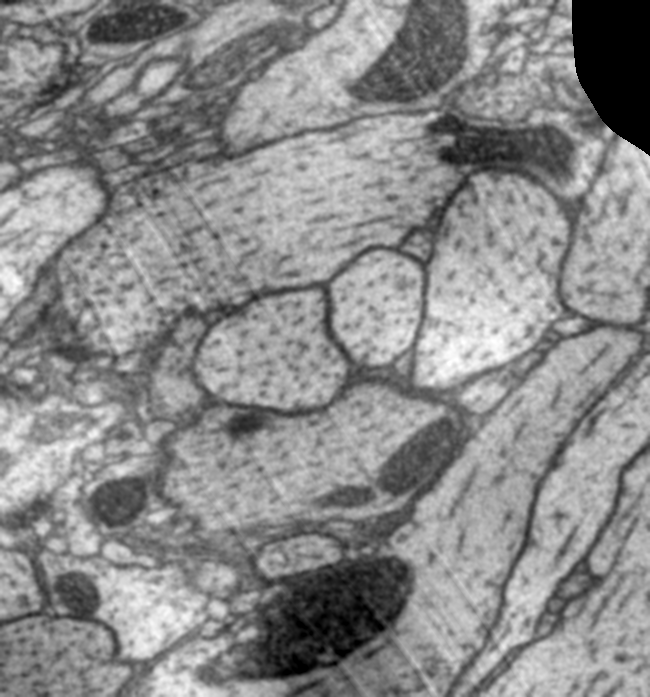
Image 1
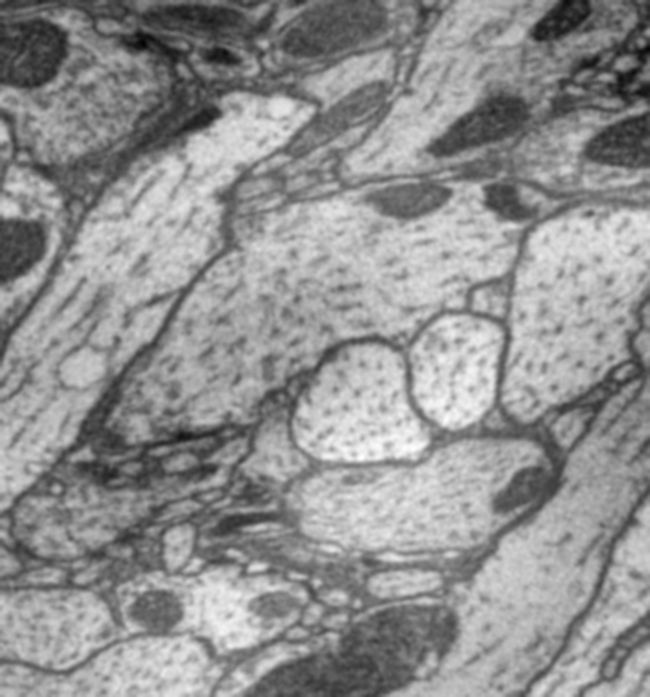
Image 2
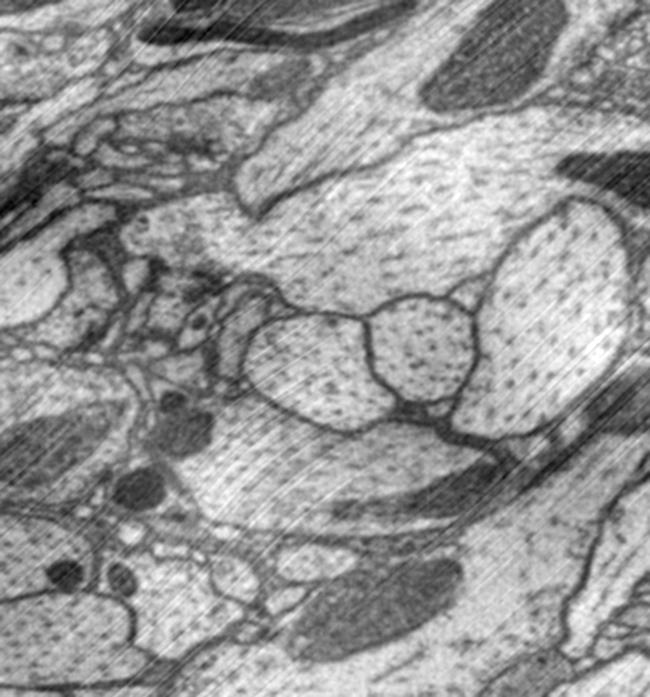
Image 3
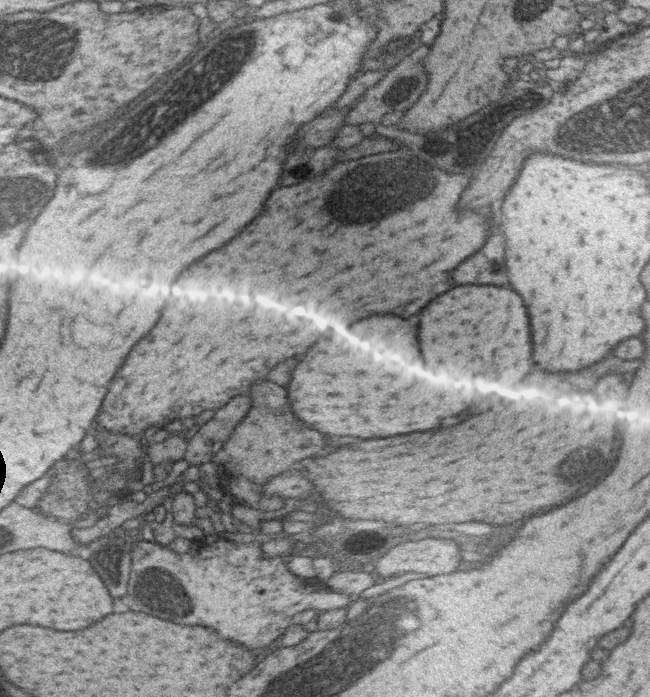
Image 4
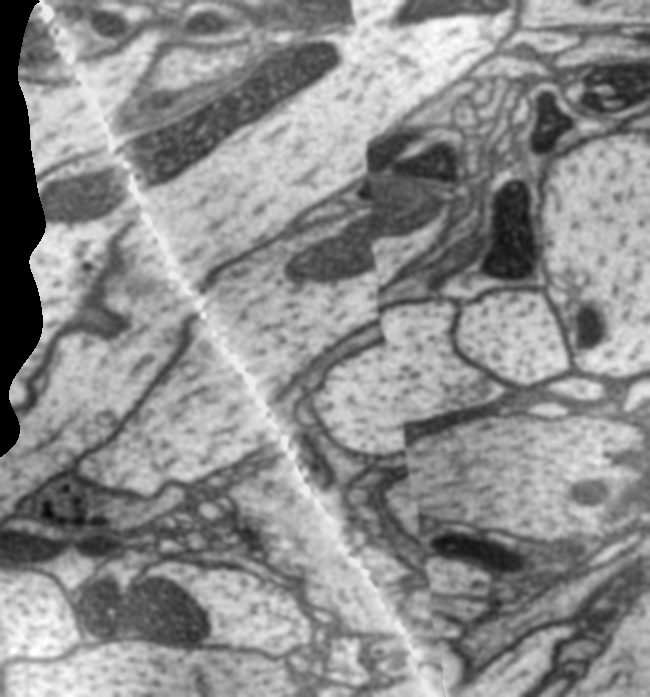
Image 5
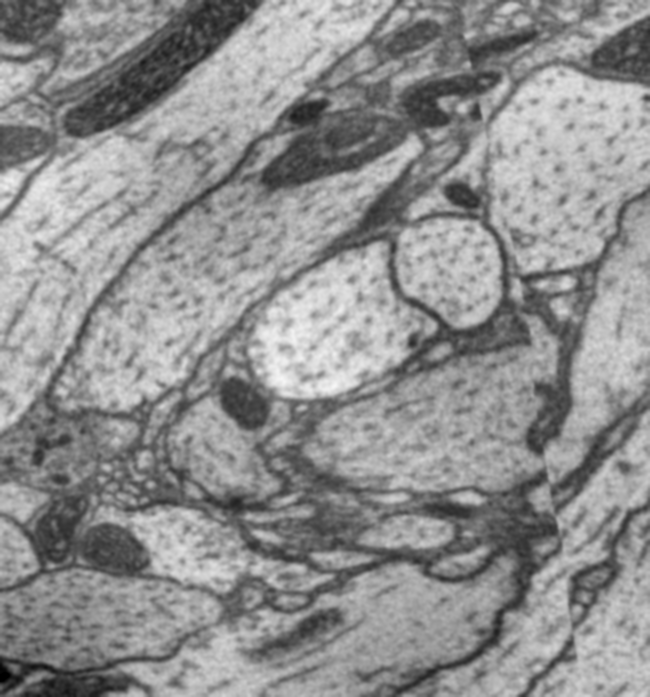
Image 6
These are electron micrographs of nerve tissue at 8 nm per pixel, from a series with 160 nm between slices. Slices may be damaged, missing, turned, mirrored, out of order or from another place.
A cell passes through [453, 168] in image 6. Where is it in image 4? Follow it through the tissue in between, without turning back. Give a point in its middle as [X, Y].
[489, 266]

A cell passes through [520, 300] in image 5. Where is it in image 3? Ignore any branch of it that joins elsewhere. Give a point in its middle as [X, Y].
[421, 347]

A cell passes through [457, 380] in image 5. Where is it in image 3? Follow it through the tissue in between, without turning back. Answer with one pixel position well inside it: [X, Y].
[313, 366]

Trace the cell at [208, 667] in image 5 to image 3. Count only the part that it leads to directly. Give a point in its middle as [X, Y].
[58, 638]

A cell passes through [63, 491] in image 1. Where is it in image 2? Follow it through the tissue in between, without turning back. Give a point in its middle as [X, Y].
[179, 538]

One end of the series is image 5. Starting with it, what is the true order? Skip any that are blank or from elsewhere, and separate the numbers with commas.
5, 6, 4, 2, 1, 3

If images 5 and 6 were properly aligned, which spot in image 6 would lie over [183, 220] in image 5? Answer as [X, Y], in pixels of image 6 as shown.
[125, 161]

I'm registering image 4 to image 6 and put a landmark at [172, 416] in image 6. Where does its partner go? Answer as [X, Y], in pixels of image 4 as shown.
[210, 441]

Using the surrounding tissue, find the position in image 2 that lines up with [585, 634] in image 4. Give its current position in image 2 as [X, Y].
[590, 633]

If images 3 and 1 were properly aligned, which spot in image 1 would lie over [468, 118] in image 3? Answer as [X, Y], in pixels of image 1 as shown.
[400, 113]

